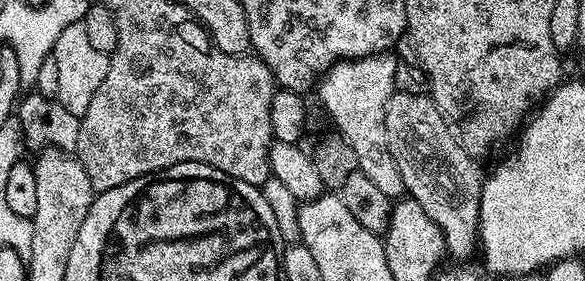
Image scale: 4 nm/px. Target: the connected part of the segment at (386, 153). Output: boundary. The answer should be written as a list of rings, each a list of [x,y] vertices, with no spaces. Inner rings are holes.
[[[386,52],[336,62],[326,74],[321,75],[315,90],[315,94],[321,97],[326,112],[337,125],[334,126],[336,133],[349,139],[351,148],[355,148],[357,169],[362,170],[391,200],[400,199],[406,193],[403,176],[387,144],[385,123],[387,104],[395,93],[395,64],[398,61],[396,53]]]

